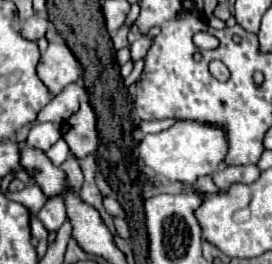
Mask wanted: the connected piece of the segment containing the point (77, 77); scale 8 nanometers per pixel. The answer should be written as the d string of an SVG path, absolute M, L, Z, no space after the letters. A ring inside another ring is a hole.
M64 41L50 43L38 63L38 77L52 95L62 93L70 83L80 83L82 73L80 61Z

